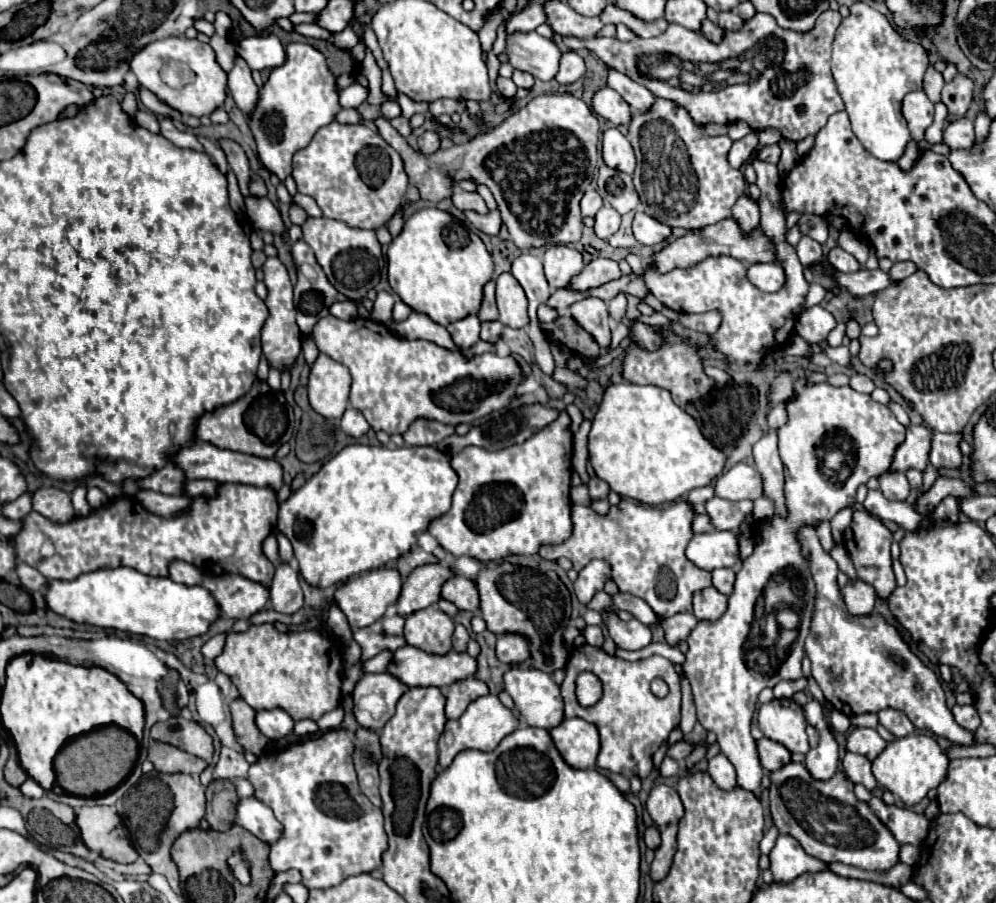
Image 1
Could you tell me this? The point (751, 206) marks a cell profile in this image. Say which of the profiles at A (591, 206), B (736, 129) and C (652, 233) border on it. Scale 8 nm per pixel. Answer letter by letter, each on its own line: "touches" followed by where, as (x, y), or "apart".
A: apart
B: apart
C: apart

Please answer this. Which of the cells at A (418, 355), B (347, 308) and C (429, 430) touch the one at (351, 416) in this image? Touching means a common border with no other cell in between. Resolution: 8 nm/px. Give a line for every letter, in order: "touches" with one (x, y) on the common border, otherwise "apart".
A: touches (362, 415)
B: apart
C: apart

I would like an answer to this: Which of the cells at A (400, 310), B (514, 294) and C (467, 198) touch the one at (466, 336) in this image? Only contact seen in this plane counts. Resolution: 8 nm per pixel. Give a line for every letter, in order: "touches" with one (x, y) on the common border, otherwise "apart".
A: apart
B: apart
C: apart

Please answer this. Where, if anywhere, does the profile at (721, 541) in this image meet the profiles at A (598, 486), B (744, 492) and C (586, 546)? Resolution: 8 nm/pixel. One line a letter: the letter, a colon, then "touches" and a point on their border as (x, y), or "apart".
A: apart
B: apart
C: touches (690, 559)

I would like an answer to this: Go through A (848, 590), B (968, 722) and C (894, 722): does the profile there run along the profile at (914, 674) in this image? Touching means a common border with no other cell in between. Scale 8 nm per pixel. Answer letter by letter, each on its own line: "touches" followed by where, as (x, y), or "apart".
A: touches (848, 608)
B: touches (958, 723)
C: touches (904, 713)

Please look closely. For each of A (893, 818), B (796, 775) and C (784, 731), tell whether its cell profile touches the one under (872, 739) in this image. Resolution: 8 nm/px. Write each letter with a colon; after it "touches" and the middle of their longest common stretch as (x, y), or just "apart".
A: apart
B: apart
C: apart

